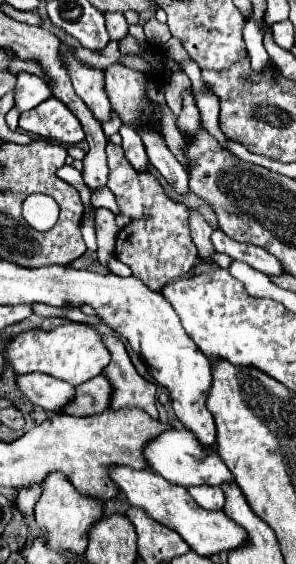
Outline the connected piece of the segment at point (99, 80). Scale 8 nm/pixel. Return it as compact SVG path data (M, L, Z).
M61 42L59 46L59 54L63 60L63 66L69 72L71 84L75 88L75 94L87 104L87 108L95 114L95 118L99 122L107 120L111 114L111 104L105 92L105 74L103 70L81 62L71 48L65 46L65 42Z

